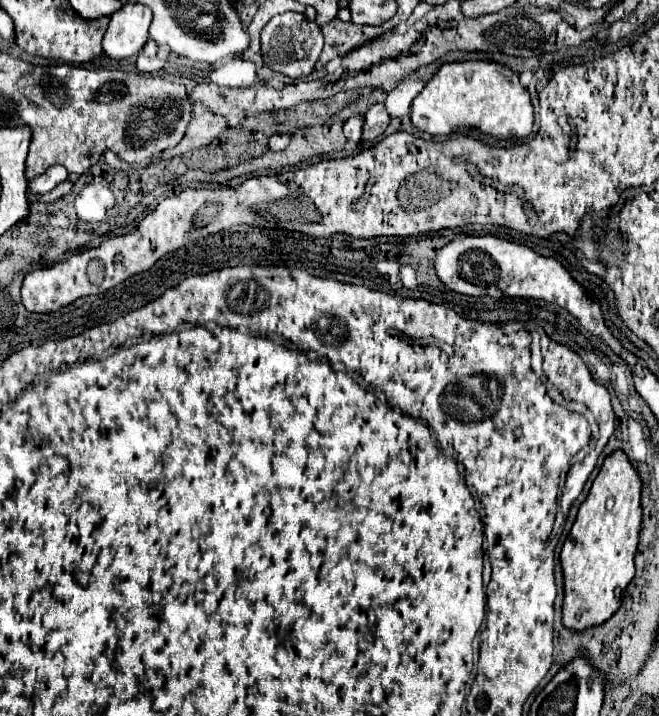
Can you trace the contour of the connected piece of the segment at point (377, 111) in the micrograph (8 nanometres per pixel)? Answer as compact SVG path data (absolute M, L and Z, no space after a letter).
M376 104L372 106L368 112L366 112L366 118L364 118L364 132L362 132L362 142L374 142L388 126L390 122L390 116L386 112L386 108L382 104Z

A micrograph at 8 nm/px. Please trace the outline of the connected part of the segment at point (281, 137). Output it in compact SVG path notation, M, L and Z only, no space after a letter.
M276 134L276 136L272 136L270 142L268 142L268 146L270 146L272 152L284 150L288 144L290 144L290 136L288 136L288 134Z

